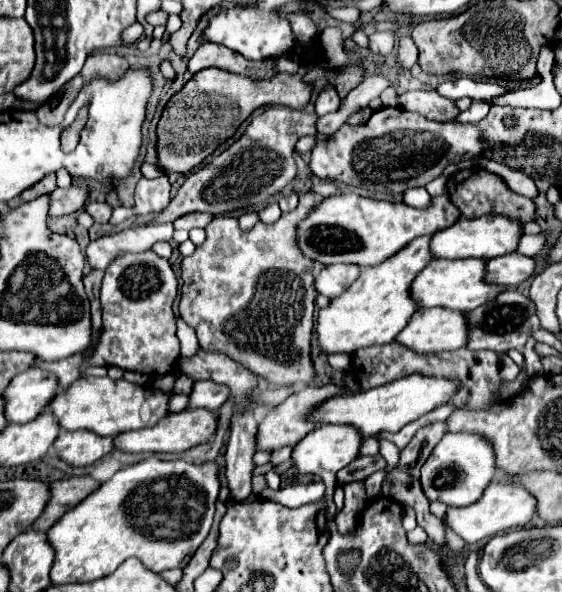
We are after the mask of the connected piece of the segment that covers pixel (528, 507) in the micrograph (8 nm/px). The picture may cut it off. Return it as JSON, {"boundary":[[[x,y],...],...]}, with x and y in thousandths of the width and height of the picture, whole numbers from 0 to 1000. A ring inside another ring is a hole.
{"boundary":[[[874,814],[849,848],[824,855],[824,858],[795,858],[788,882],[813,905],[820,905],[831,919],[849,919],[863,909],[874,909],[909,892],[938,885],[948,875],[948,868],[952,868],[952,845],[931,824],[913,824],[913,821]]]}

